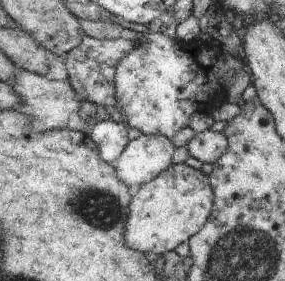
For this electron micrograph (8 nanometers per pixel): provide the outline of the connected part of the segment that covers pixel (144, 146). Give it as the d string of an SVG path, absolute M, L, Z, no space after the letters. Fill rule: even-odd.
M142 134L129 142L113 166L128 187L135 190L169 170L174 165L175 151L177 147L168 135Z

